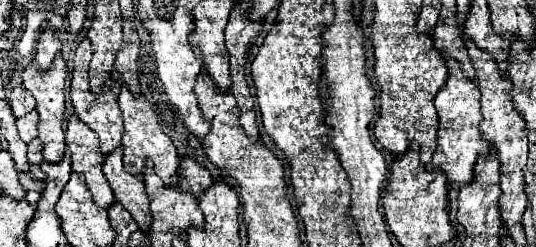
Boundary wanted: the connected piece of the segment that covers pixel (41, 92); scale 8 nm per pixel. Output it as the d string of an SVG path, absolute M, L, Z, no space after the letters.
M61 56L53 60L53 66L49 70L37 68L37 64L29 64L23 70L23 86L33 94L37 100L35 110L39 112L39 138L43 142L43 156L47 162L57 164L63 160L65 152L65 136L63 136L63 112L65 112L65 78L67 78L67 66Z

